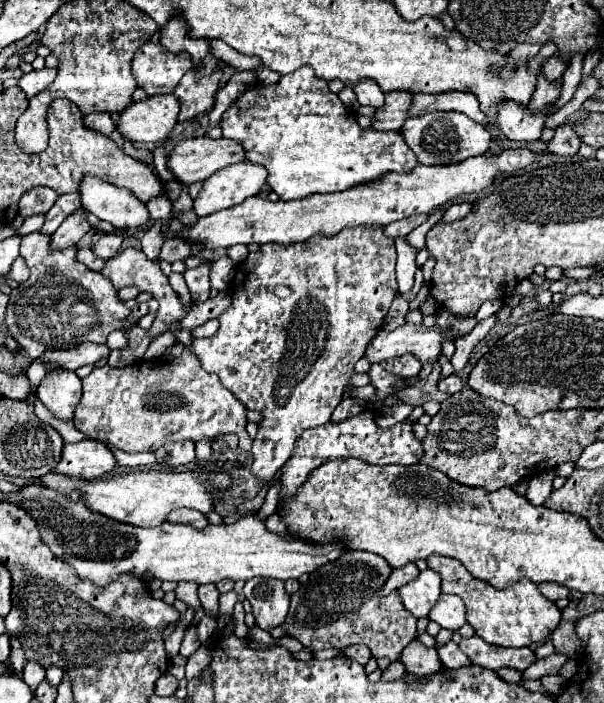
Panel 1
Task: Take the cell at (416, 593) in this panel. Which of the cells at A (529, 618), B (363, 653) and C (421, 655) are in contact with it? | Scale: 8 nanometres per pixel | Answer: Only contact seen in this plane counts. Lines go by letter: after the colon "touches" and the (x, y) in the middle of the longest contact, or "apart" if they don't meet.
A: touches (439, 576)
B: apart
C: apart

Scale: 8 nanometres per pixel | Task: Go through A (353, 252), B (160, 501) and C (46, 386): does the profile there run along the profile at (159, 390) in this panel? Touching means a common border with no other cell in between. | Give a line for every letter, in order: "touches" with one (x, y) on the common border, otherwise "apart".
A: touches (217, 376)
B: apart
C: touches (80, 399)

